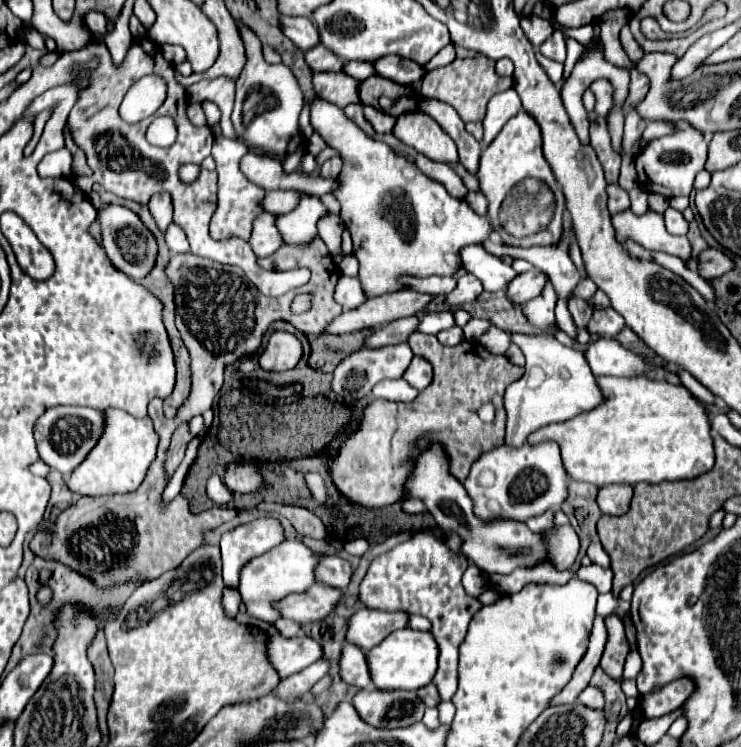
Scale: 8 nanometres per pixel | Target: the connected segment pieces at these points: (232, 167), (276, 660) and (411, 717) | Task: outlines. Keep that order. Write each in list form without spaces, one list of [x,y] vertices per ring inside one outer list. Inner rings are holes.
[[[220,136],[215,139],[211,156],[216,159],[216,171],[218,171],[218,207],[210,221],[210,235],[216,241],[226,241],[230,237],[238,237],[248,241],[252,235],[252,223],[256,215],[262,213],[262,199],[266,191],[252,181],[246,179],[246,175],[240,171],[240,159],[248,152],[247,147],[236,140]]]
[[[266,625],[266,633],[270,635],[268,657],[276,671],[280,673],[280,677],[298,673],[324,655],[322,645],[308,635],[284,637],[272,625]]]
[[[358,691],[354,707],[366,723],[382,729],[410,727],[422,721],[426,711],[416,691]]]

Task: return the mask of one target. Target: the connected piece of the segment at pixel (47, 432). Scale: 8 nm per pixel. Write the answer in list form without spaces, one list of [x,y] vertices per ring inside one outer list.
[[[52,407],[38,419],[34,431],[40,459],[52,469],[60,471],[64,477],[68,477],[74,471],[74,467],[78,467],[86,459],[88,451],[92,451],[92,447],[104,433],[104,413],[92,407]]]

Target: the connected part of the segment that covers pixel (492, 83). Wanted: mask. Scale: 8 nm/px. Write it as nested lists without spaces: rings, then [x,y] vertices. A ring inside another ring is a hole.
[[[478,55],[476,59],[456,59],[454,63],[446,65],[446,67],[438,67],[434,71],[430,71],[424,81],[422,81],[422,89],[420,93],[432,99],[440,99],[444,103],[450,103],[460,119],[464,123],[468,121],[482,121],[484,113],[486,113],[486,103],[490,101],[492,95],[506,91],[514,85],[512,77],[500,77],[494,71],[494,61],[486,61],[482,55]]]

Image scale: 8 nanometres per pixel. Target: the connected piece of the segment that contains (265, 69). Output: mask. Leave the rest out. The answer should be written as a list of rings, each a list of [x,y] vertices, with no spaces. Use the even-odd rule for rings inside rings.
[[[238,23],[238,29],[246,47],[246,65],[236,81],[232,125],[236,133],[246,137],[250,145],[268,151],[274,159],[286,159],[298,147],[304,147],[304,139],[298,131],[298,115],[304,105],[304,95],[300,91],[298,79],[292,75],[290,69],[284,69],[282,63],[270,65],[264,61],[258,35],[250,27],[244,27],[244,23]]]

